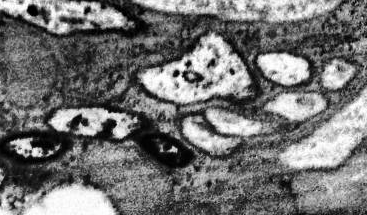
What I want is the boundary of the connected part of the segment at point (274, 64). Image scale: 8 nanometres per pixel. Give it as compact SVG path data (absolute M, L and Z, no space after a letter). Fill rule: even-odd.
M268 51L256 57L260 73L282 87L306 85L312 79L312 63L304 55L290 51Z

